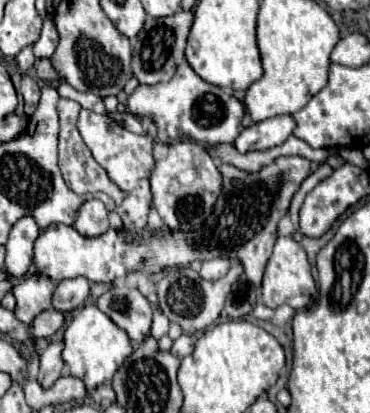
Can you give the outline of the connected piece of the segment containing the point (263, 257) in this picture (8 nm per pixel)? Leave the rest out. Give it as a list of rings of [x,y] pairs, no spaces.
[[[289,156],[289,164],[287,158],[277,158],[259,172],[249,174],[249,190],[247,178],[225,180],[223,190],[213,206],[211,220],[205,222],[199,230],[189,232],[169,230],[165,226],[163,230],[145,232],[139,234],[139,238],[135,238],[127,228],[109,228],[101,236],[87,238],[79,234],[73,226],[57,224],[47,228],[47,232],[39,234],[35,242],[33,262],[41,274],[49,276],[55,282],[83,276],[89,282],[111,284],[129,272],[141,270],[147,274],[155,274],[163,268],[189,266],[193,260],[211,260],[215,256],[223,256],[243,262],[247,278],[255,286],[259,286],[263,278],[263,268],[277,240],[277,224],[283,218],[283,214],[287,214],[293,194],[299,190],[301,182],[309,174],[309,160],[301,156]]]

